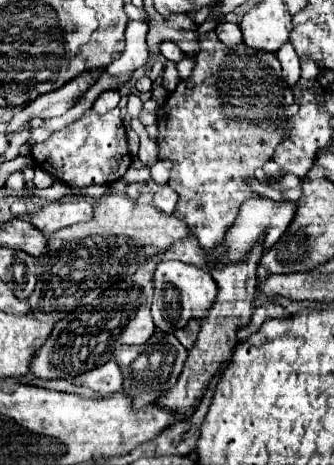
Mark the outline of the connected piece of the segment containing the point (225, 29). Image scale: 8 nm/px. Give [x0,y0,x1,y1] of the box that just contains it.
[215,21,241,47]

